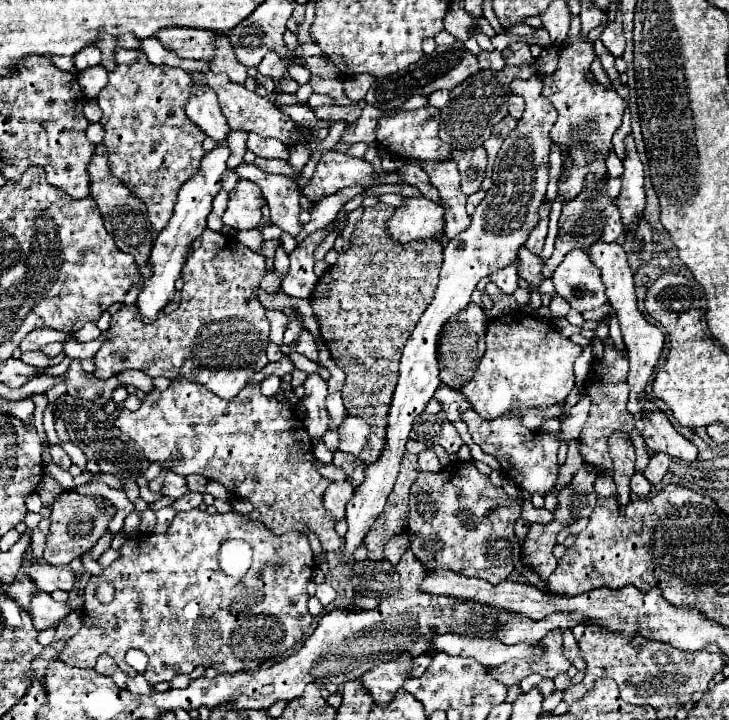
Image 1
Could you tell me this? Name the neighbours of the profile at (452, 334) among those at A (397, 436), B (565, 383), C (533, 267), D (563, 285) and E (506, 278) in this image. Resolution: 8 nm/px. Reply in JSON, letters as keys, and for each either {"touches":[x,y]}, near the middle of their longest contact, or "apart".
{"A":{"touches":[438,340]},"B":{"touches":[480,357]},"C":"apart","D":"apart","E":"apart"}

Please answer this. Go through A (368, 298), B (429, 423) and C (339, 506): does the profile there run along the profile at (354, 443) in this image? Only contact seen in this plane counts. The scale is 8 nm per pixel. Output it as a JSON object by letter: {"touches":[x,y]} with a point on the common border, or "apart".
{"A":{"touches":[369,427]},"B":"apart","C":"apart"}

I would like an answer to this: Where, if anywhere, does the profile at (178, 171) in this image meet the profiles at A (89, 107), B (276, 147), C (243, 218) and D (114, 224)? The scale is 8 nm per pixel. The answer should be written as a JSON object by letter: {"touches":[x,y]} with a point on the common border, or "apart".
{"A":{"touches":[100,109]},"B":"apart","C":"apart","D":{"touches":[128,189]}}

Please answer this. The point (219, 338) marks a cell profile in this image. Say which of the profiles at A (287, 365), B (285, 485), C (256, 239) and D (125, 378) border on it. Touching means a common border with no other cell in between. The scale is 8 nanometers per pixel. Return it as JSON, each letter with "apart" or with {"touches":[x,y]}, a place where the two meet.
{"A":{"touches":[258,371]},"B":{"touches":[209,388]},"C":{"touches":[246,245]},"D":{"touches":[138,370]}}

